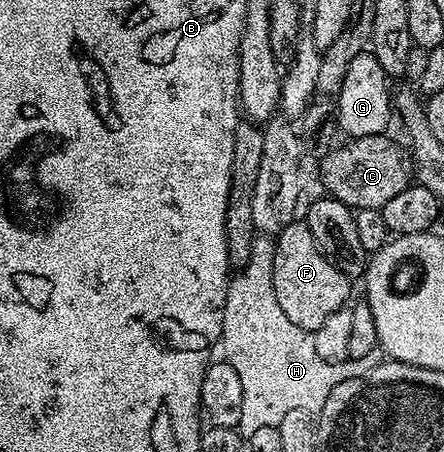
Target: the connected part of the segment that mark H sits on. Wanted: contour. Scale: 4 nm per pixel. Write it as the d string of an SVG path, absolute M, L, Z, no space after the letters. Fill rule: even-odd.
M260 234L252 242L250 262L239 269L228 281L228 293L222 314L222 330L219 347L224 347L223 359L234 366L238 379L242 382L242 422L239 431L247 434L262 426L278 426L290 410L306 410L315 413L326 406L326 389L329 387L328 375L334 372L334 365L318 358L318 350L314 350L312 333L302 330L302 326L294 326L290 318L278 306L278 298L274 298L274 250L275 243L269 237Z

